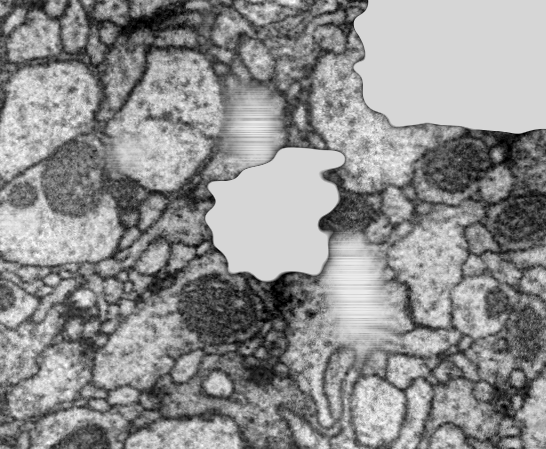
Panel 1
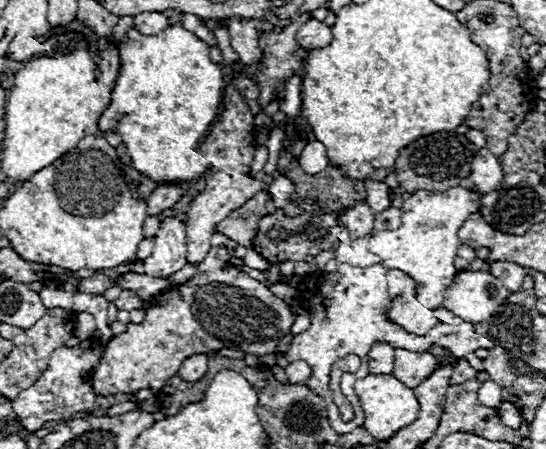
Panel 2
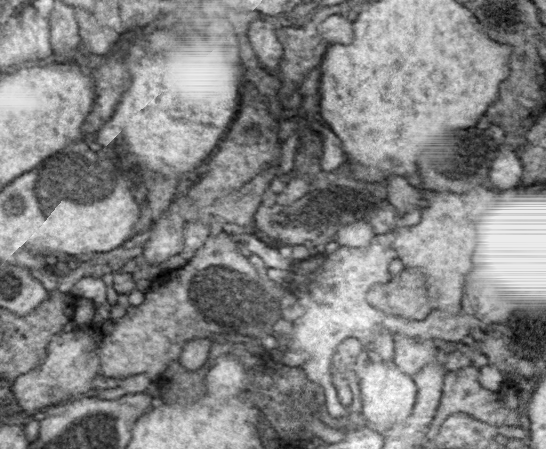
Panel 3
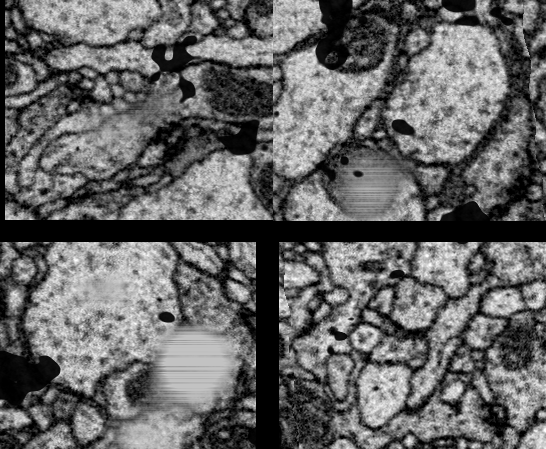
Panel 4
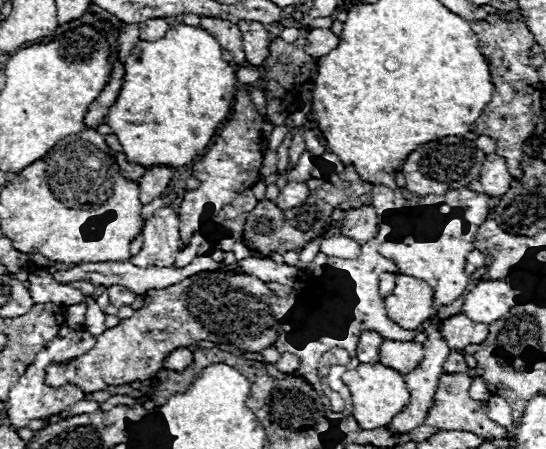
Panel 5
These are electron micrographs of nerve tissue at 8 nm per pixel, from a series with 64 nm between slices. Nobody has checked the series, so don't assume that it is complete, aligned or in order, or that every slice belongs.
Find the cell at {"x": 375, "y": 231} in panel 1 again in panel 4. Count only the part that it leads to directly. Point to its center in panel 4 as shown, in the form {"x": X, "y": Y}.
{"x": 57, "y": 443}

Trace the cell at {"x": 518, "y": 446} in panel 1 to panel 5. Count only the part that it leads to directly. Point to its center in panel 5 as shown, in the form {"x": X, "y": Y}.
{"x": 444, "y": 442}

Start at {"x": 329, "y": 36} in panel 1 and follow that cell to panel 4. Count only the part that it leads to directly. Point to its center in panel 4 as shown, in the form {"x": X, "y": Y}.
{"x": 24, "y": 270}

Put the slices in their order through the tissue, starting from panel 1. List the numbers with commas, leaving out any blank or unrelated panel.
1, 3, 2, 5, 4

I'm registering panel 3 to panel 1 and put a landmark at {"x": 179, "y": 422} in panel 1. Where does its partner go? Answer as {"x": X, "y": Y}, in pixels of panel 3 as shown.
{"x": 188, "y": 412}

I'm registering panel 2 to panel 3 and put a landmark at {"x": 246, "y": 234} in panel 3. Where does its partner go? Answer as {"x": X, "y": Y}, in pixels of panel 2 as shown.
{"x": 247, "y": 250}

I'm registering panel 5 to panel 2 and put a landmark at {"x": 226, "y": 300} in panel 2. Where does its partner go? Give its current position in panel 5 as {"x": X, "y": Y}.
{"x": 216, "y": 294}

